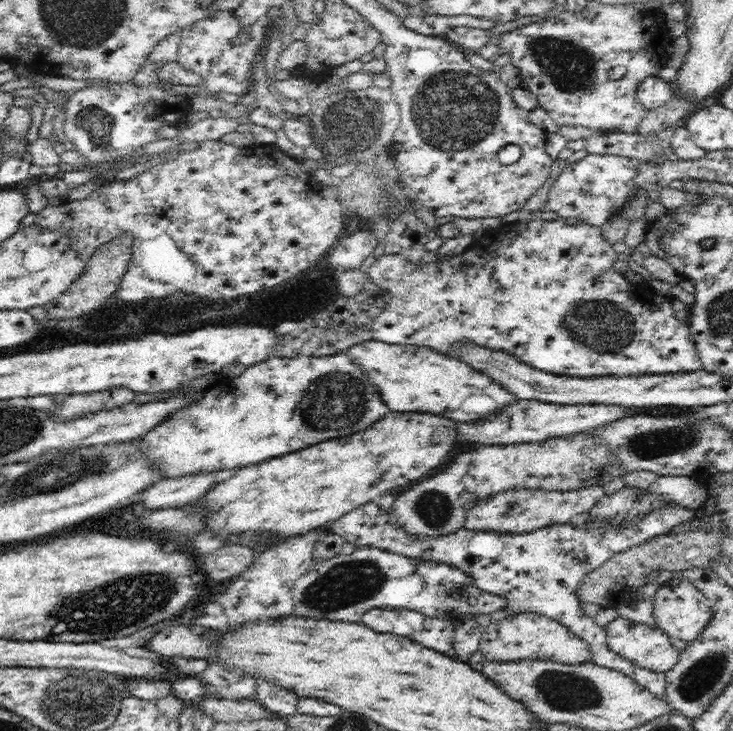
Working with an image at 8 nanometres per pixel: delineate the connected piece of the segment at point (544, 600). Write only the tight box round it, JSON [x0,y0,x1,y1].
[432,507,700,699]

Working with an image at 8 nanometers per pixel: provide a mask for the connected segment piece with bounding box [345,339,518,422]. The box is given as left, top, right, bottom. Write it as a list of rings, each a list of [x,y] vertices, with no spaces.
[[[375,339],[367,342],[356,340],[353,348],[345,354],[370,373],[370,380],[394,412],[420,410],[442,414],[456,422],[478,422],[496,417],[518,400],[488,373],[475,370],[456,357],[430,346],[387,344]]]

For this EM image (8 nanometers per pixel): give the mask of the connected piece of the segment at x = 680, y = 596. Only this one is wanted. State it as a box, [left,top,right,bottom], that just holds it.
[652,580,713,643]

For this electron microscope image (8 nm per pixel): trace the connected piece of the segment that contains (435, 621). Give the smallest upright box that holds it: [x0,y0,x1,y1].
[410,617,455,652]

